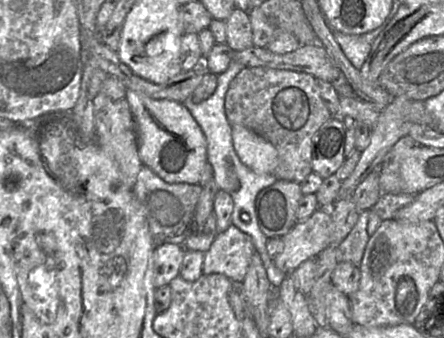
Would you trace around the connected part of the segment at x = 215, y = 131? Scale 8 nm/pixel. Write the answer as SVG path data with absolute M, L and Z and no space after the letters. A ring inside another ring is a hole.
M231 61L227 70L218 75L216 89L208 99L200 103L193 103L188 98L183 104L191 112L204 133L207 143L207 161L213 167L214 179L218 190L227 191L232 196L234 208L231 216L231 225L234 225L240 231L251 237L255 250L260 254L270 283L274 289L278 289L287 274L279 270L275 266L274 260L269 256L266 248L268 238L258 226L255 210L255 202L259 192L274 184L278 179L273 174L257 173L240 161L233 147L231 125L225 114L225 97L229 84L244 68L244 65Z

